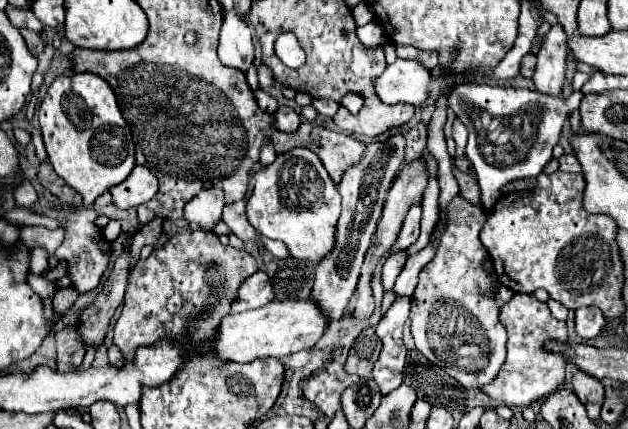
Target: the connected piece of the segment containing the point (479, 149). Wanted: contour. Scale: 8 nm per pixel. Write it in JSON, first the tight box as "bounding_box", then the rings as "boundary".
{"bounding_box":[448,84,582,208],"boundary":[[[456,84],[448,106],[466,124],[470,140],[466,146],[466,158],[476,170],[478,184],[482,188],[482,202],[492,208],[498,200],[498,192],[504,184],[538,176],[552,160],[552,150],[560,140],[564,120],[578,108],[582,92],[574,92],[566,100],[532,92],[488,84]]]}

